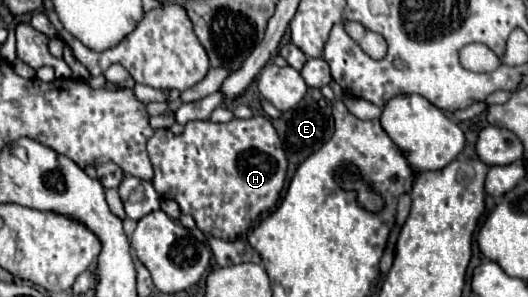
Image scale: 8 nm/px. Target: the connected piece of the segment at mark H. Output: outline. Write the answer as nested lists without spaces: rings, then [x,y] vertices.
[[[256,114],[248,120],[230,120],[226,124],[216,124],[210,120],[194,120],[184,126],[182,134],[172,134],[162,128],[156,130],[148,140],[148,156],[154,166],[152,186],[164,200],[174,200],[184,214],[190,214],[196,222],[196,228],[208,236],[222,240],[236,240],[240,234],[248,232],[262,212],[270,210],[284,186],[286,178],[286,156],[280,144],[280,138],[270,124],[270,120],[262,114]]]

